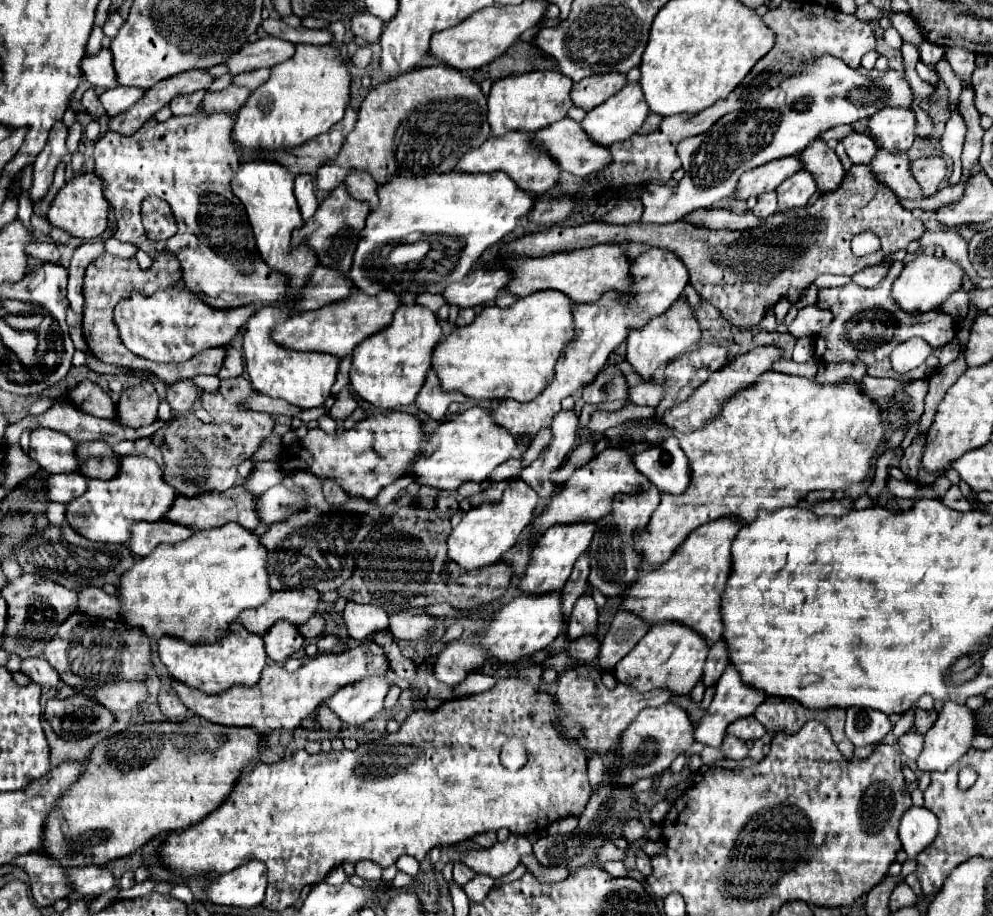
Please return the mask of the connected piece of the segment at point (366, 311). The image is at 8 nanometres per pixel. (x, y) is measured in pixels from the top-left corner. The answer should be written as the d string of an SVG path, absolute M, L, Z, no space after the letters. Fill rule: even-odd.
M352 291L350 297L338 303L330 303L322 309L292 315L286 323L274 327L274 331L270 331L270 337L274 339L274 343L290 351L318 351L318 353L330 353L330 355L336 355L338 359L344 359L352 355L352 349L358 343L362 343L362 339L390 325L398 305L400 305L400 295L394 291L380 291L378 295Z

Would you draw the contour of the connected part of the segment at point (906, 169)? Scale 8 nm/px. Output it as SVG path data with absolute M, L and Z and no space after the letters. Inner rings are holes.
M879 149L876 151L876 157L870 161L870 169L874 171L874 177L878 177L878 183L894 191L898 199L922 197L920 187L914 183L914 177L910 173L910 163L906 153L890 155L885 149Z

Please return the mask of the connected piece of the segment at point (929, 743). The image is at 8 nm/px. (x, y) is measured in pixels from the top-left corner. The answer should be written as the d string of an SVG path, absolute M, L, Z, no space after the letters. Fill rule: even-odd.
M946 701L942 705L942 709L938 711L938 719L934 723L934 727L930 727L930 731L924 735L924 749L922 755L918 755L916 765L920 771L946 771L948 767L952 767L960 757L966 755L966 751L972 745L972 737L976 735L976 725L974 725L974 715L966 705L958 705L958 703L950 703Z

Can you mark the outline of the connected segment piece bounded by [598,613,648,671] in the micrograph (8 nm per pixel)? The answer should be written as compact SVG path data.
M614 615L610 629L602 641L600 655L598 655L598 667L602 671L612 671L612 667L626 657L626 653L646 635L646 625L642 619L636 619L634 615Z

